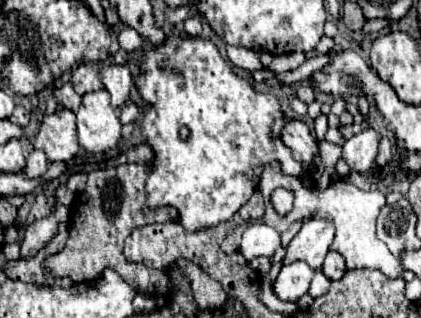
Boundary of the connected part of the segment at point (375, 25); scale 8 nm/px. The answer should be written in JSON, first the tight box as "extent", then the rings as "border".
{"extent":[362,19,393,33],"border":[[[375,19],[375,20],[367,20],[362,31],[364,33],[370,33],[375,31],[380,31],[385,27],[390,27],[393,25],[393,21],[389,19]]]}

